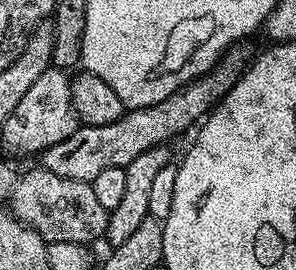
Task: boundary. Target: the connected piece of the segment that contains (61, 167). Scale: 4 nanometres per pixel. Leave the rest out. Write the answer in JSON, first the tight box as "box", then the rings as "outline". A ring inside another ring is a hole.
{"box":[44,41,251,181],"outline":[[[242,41],[230,46],[223,55],[223,61],[218,62],[204,77],[185,84],[170,99],[156,103],[154,107],[126,110],[120,121],[111,125],[78,126],[77,131],[67,137],[67,141],[59,141],[59,145],[51,145],[44,151],[44,170],[64,179],[92,181],[102,169],[126,167],[135,161],[135,157],[139,157],[139,153],[168,144],[172,135],[183,134],[193,122],[196,124],[202,117],[208,116],[221,98],[235,86],[242,70],[251,62],[249,45]]]}

